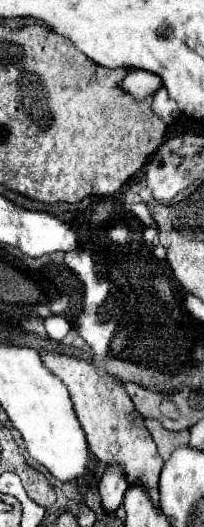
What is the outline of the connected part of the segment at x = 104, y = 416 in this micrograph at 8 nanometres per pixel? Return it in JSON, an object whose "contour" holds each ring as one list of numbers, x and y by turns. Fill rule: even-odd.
{"contour":[[42,354,42,360,66,384,80,426,86,432,90,452,94,452,94,456,108,466,120,464,128,484,142,486,150,494,152,504,158,508,158,476,164,460,158,456,154,440,150,438,142,416,134,410,134,404,130,402,124,386,118,384,116,378,100,378,96,368,86,360,70,358,64,354]]}

